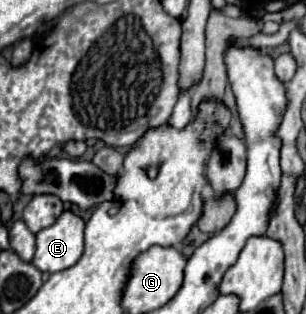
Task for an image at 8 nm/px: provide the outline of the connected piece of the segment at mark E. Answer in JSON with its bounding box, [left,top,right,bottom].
[31,211,85,273]

